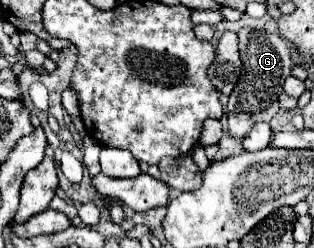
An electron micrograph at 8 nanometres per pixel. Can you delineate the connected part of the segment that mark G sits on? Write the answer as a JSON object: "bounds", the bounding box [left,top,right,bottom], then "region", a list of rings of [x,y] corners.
{"bounds":[226,28,294,140],"region":[[[242,28],[238,32],[240,38],[240,58],[242,72],[236,88],[232,90],[226,106],[228,132],[232,138],[242,140],[254,122],[270,122],[270,118],[278,112],[278,94],[282,92],[284,80],[290,76],[290,68],[294,66],[288,42],[278,34],[268,34],[264,30]]]}

